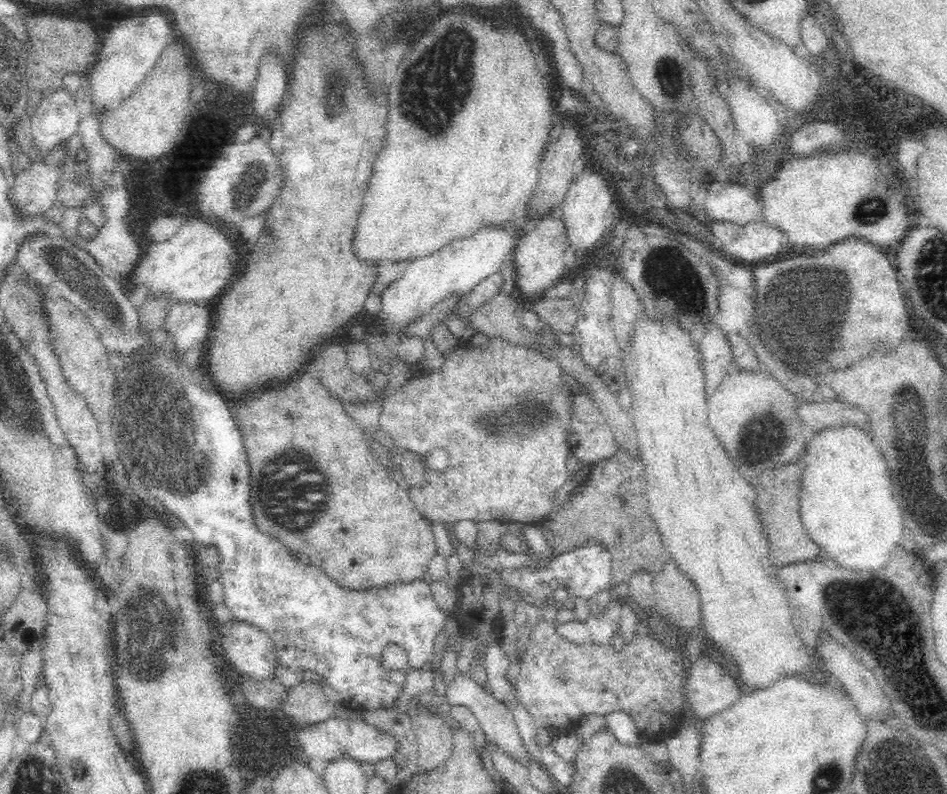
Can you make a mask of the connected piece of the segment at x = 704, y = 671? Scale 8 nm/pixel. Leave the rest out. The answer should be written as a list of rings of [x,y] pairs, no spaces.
[[[710,653],[688,669],[685,690],[690,715],[703,720],[730,708],[744,694],[738,680]]]

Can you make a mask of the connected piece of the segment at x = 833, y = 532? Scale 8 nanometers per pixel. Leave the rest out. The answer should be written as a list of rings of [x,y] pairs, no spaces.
[[[854,424],[836,425],[834,428],[822,428],[814,432],[804,456],[799,460],[801,470],[801,490],[798,492],[801,506],[801,522],[810,538],[834,559],[838,565],[861,571],[878,568],[878,564],[886,564],[894,544],[904,534],[902,511],[892,496],[891,468],[884,460],[884,454],[874,446],[872,438],[868,438]]]

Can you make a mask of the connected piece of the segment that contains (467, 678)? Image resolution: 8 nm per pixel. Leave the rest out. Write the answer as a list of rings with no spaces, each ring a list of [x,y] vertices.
[[[456,668],[456,673],[452,674],[452,678],[446,679],[445,682],[445,698],[447,702],[451,706],[458,705],[469,708],[485,732],[485,738],[512,754],[522,765],[526,766],[532,758],[530,758],[527,747],[520,738],[512,712],[505,704],[497,699],[492,692],[484,689],[483,683],[475,681],[469,673],[462,672],[458,668]]]

